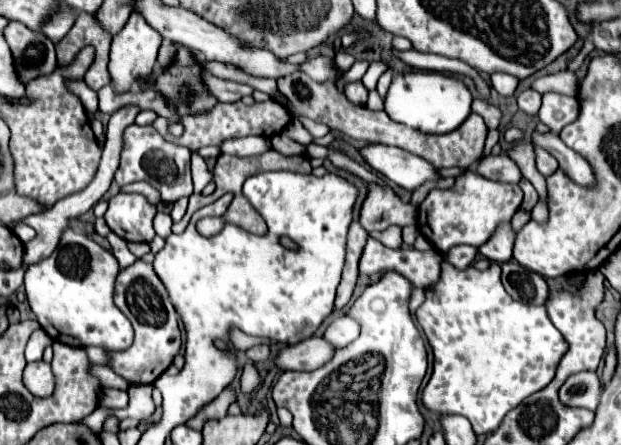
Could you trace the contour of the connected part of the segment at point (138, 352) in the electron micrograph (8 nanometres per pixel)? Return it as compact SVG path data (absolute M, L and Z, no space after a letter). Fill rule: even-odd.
M137 260L135 264L131 264L129 268L119 272L117 282L115 282L113 300L115 300L117 308L133 322L135 340L123 352L105 350L111 356L107 366L115 374L125 378L129 382L129 386L151 384L173 364L173 358L181 350L181 330L177 324L177 312L171 304L171 298L163 286L163 282L155 274L153 266L143 260Z

